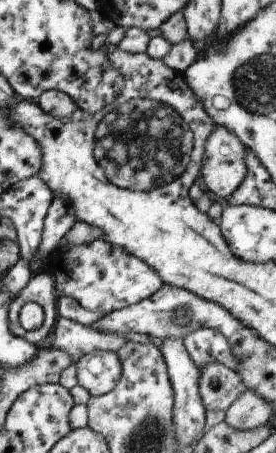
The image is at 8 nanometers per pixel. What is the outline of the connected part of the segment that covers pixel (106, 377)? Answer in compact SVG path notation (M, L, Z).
M98 351L76 361L77 381L92 397L109 393L120 381L122 365L116 352Z

